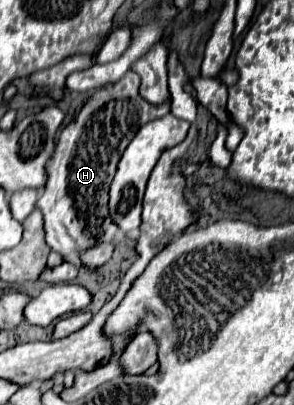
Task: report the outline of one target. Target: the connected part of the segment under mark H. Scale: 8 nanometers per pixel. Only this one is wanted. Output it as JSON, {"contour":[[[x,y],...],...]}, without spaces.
{"contour":[[[132,72],[116,84],[96,90],[94,96],[84,102],[80,114],[60,130],[56,150],[46,164],[48,180],[38,198],[38,208],[46,224],[46,244],[80,272],[98,274],[98,268],[82,262],[82,254],[94,246],[94,240],[100,240],[104,232],[102,224],[110,218],[110,180],[114,178],[122,152],[142,124],[170,112],[170,100],[166,104],[146,104],[138,90],[140,80]]]}

